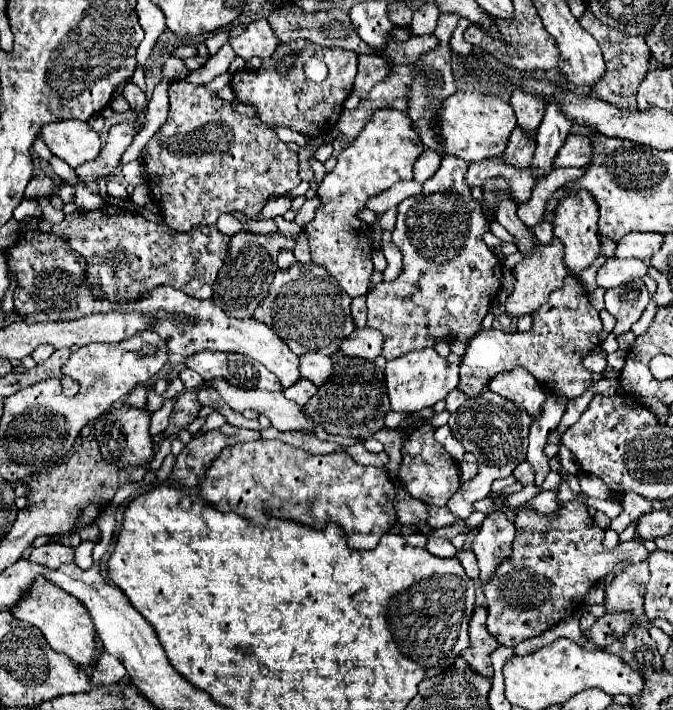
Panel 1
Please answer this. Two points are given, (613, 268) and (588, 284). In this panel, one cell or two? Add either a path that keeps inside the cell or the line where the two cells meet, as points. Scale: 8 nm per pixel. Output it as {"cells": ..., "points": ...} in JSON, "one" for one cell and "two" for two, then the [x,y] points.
{"cells":"two","points":[[598,287],[596,283],[596,273],[597,270],[605,263],[606,259]]}

